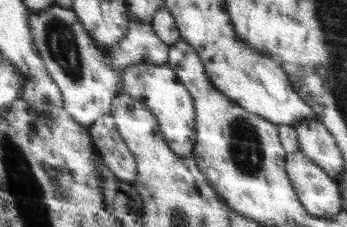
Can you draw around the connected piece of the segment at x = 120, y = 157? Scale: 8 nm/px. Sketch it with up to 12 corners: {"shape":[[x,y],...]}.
{"shape":[[102,117],[91,133],[104,165],[120,180],[138,177],[135,155],[114,119]]}

